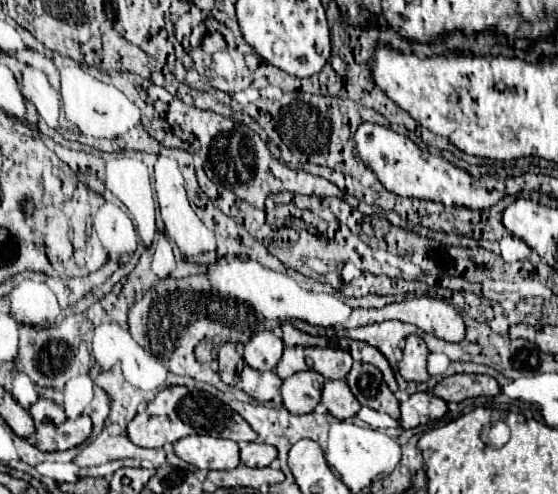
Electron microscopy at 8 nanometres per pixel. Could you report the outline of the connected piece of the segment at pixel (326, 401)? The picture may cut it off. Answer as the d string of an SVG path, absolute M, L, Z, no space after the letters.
M325 381L323 393L321 393L321 403L329 409L329 413L335 419L349 419L357 415L361 409L359 401L355 401L353 393L347 389L345 381Z

